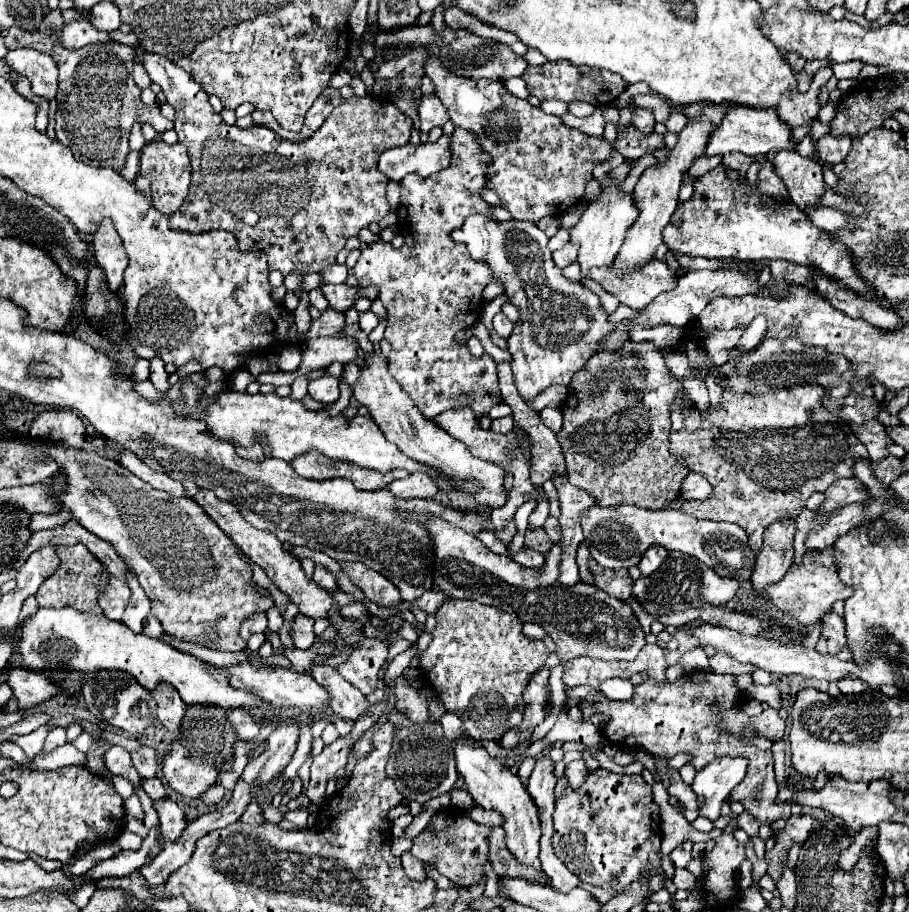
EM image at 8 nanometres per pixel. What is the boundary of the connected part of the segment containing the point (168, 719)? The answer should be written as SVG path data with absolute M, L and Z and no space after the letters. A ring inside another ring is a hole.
M158 684L158 688L154 688L152 696L158 704L160 724L166 730L170 730L172 734L178 734L180 732L180 722L182 722L184 710L186 710L186 704L178 696L178 692L174 692L174 688L170 688L170 684Z

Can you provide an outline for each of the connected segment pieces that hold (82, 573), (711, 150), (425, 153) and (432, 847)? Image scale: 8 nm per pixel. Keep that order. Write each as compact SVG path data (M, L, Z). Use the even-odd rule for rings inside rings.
M76 544L76 546L56 546L56 552L58 552L62 564L56 570L56 574L50 576L40 586L40 590L36 594L38 606L40 608L64 608L64 606L72 606L78 612L86 611L104 616L98 605L96 608L96 602L100 580L106 574L106 568L82 544ZM94 608L99 610L95 611Z
M734 106L726 118L722 120L720 128L712 134L706 156L714 154L730 154L730 152L742 152L748 156L778 152L778 150L794 150L796 142L792 142L792 128L786 128L782 120L778 120L778 112L774 108L746 108L746 106Z
M440 136L434 144L390 148L382 152L378 160L378 170L390 182L402 182L406 174L418 174L428 178L450 164L450 136Z
M460 814L460 830L450 826L444 828L442 834L436 832L422 832L414 838L412 856L422 860L424 864L432 864L440 870L442 876L452 880L456 886L470 886L484 878L484 862L488 860L488 842L486 836L490 834L488 826L480 826L468 818L468 814Z

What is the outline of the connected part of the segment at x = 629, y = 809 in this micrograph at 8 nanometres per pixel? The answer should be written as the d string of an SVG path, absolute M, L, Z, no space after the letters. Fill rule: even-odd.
M608 770L588 772L580 788L570 788L566 778L556 784L554 810L554 854L574 872L582 882L612 890L614 894L630 888L634 880L642 878L646 864L660 864L660 818L658 806L652 798L652 786L640 774L618 776Z

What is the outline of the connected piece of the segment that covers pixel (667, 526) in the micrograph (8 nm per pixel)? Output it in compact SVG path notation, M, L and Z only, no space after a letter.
M590 506L582 512L580 520L592 558L604 568L612 570L636 566L650 546L664 546L670 552L678 550L690 554L710 566L716 574L736 578L740 582L750 580L756 562L756 554L748 546L746 532L736 530L736 524L696 520L684 514L682 510L646 510L638 506Z

